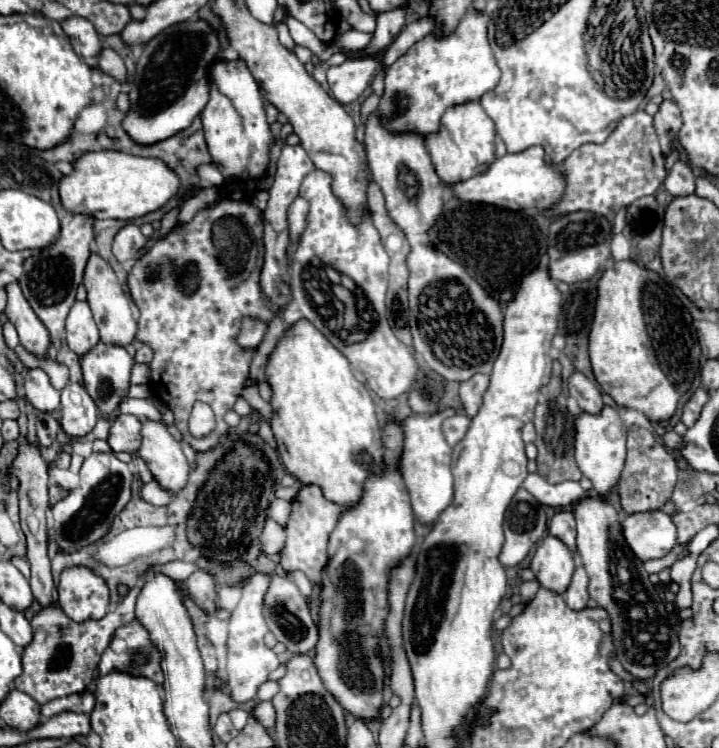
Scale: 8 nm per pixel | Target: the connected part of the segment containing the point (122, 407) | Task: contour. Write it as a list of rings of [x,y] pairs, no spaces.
[[[125,398],[119,404],[119,411],[122,414],[133,414],[141,418],[141,420],[153,419],[153,421],[162,423],[161,413],[155,408],[151,399]]]

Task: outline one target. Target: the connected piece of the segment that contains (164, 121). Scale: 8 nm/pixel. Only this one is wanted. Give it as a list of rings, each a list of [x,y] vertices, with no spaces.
[[[201,19],[177,23],[177,25],[169,27],[167,31],[159,33],[155,39],[151,39],[151,43],[147,43],[143,47],[143,55],[137,63],[135,83],[129,93],[131,109],[125,113],[125,119],[121,123],[125,133],[137,145],[155,145],[159,141],[165,141],[165,139],[185,131],[209,101],[209,67],[213,65],[213,61],[217,57],[219,57],[217,33]]]

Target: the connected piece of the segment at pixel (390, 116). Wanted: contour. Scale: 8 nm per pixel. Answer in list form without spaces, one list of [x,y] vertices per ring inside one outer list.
[[[473,7],[467,9],[453,33],[445,35],[435,27],[429,35],[417,41],[401,55],[385,75],[385,93],[377,107],[381,123],[391,131],[433,133],[439,129],[439,119],[447,107],[481,99],[483,93],[495,89],[501,79],[501,69],[487,41],[489,17]]]

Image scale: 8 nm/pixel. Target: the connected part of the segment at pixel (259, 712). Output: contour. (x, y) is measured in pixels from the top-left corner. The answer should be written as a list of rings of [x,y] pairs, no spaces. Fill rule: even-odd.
[[[261,701],[255,709],[253,709],[253,715],[259,719],[259,723],[267,729],[267,731],[273,731],[275,727],[275,707],[271,701]]]

